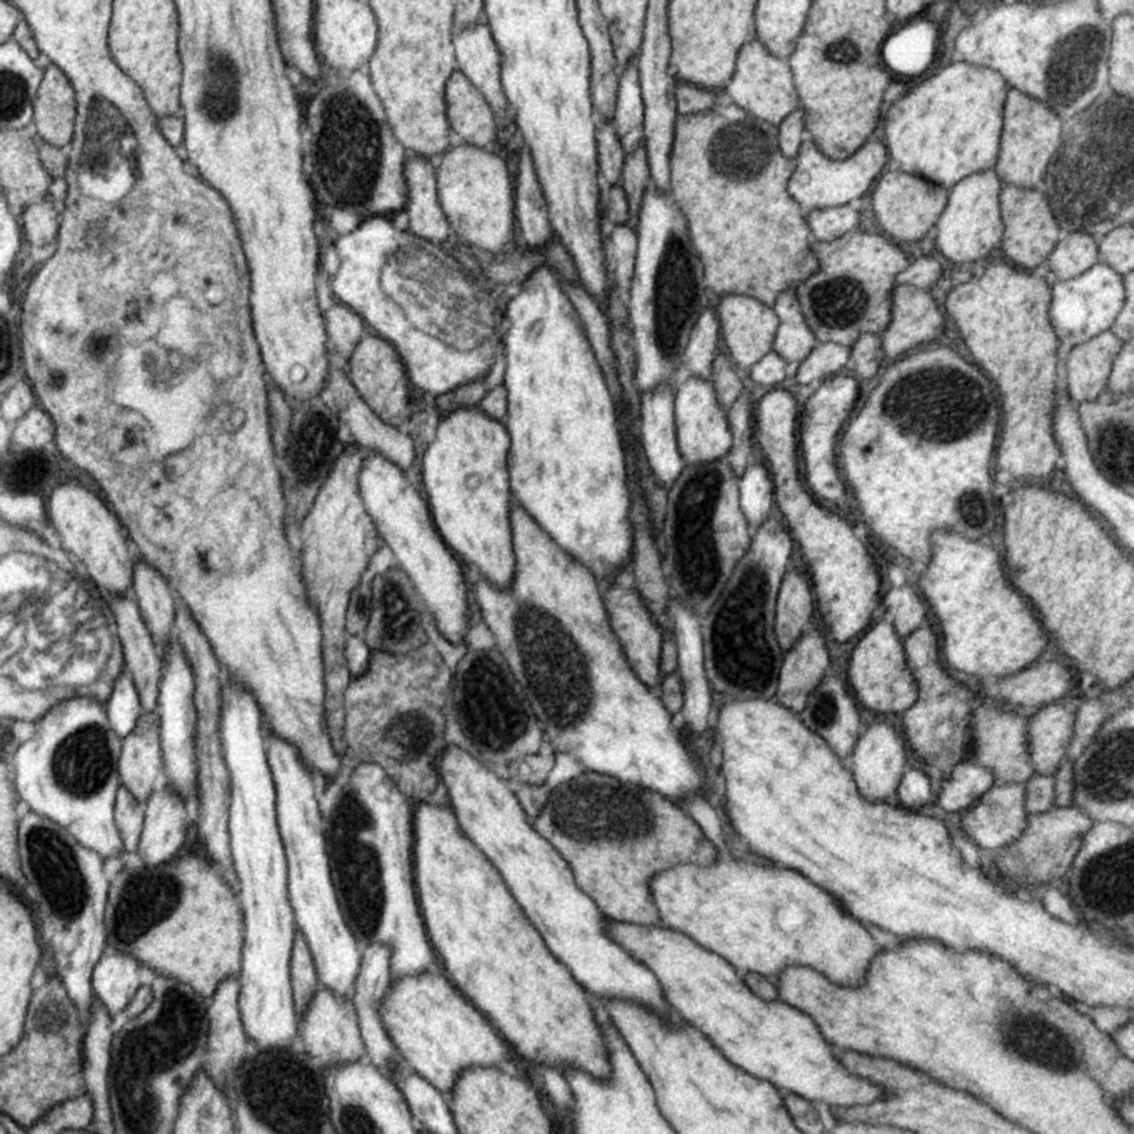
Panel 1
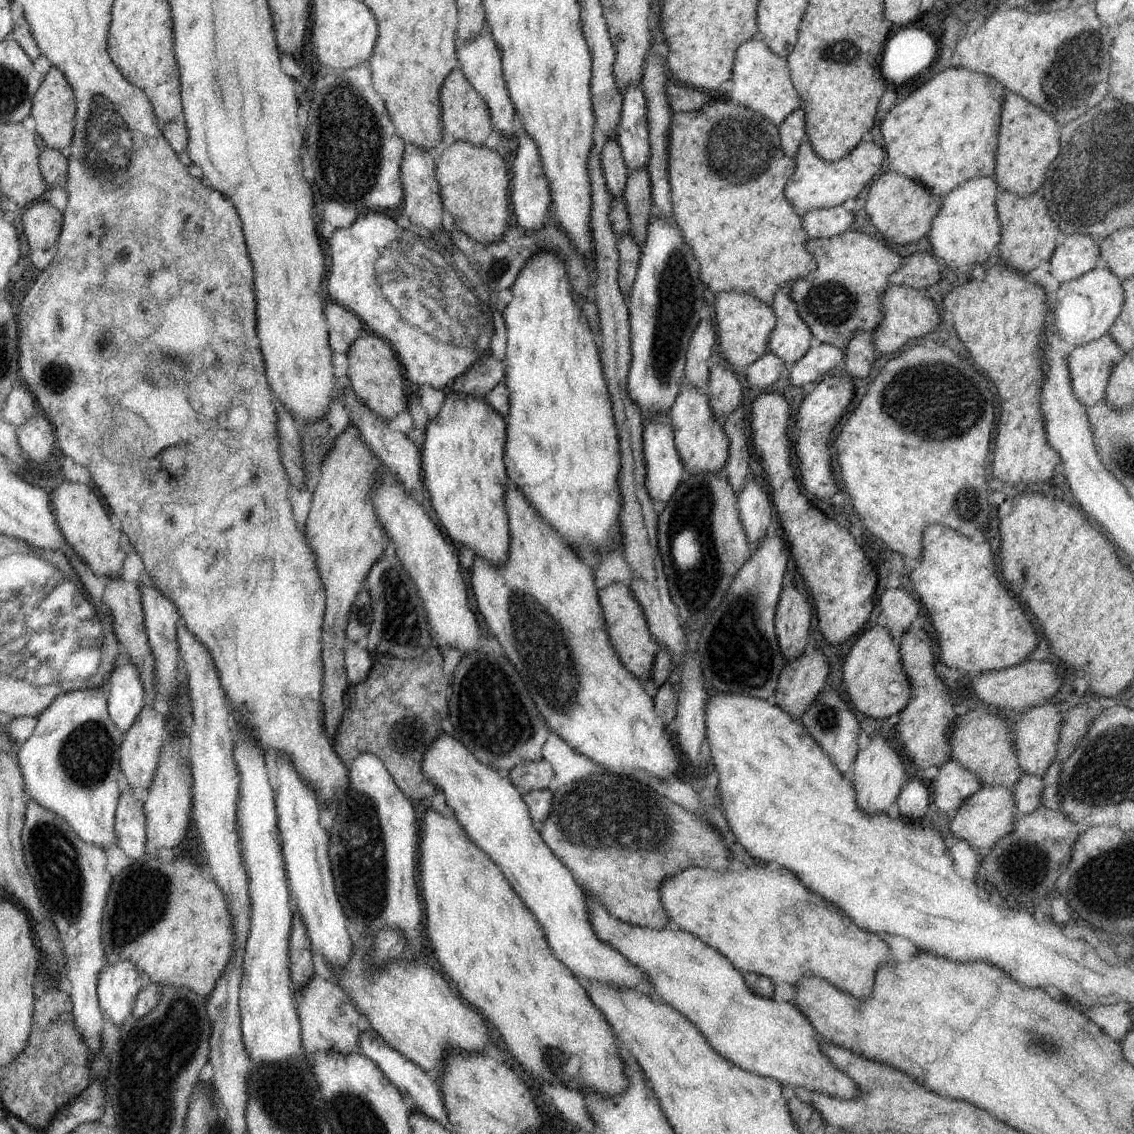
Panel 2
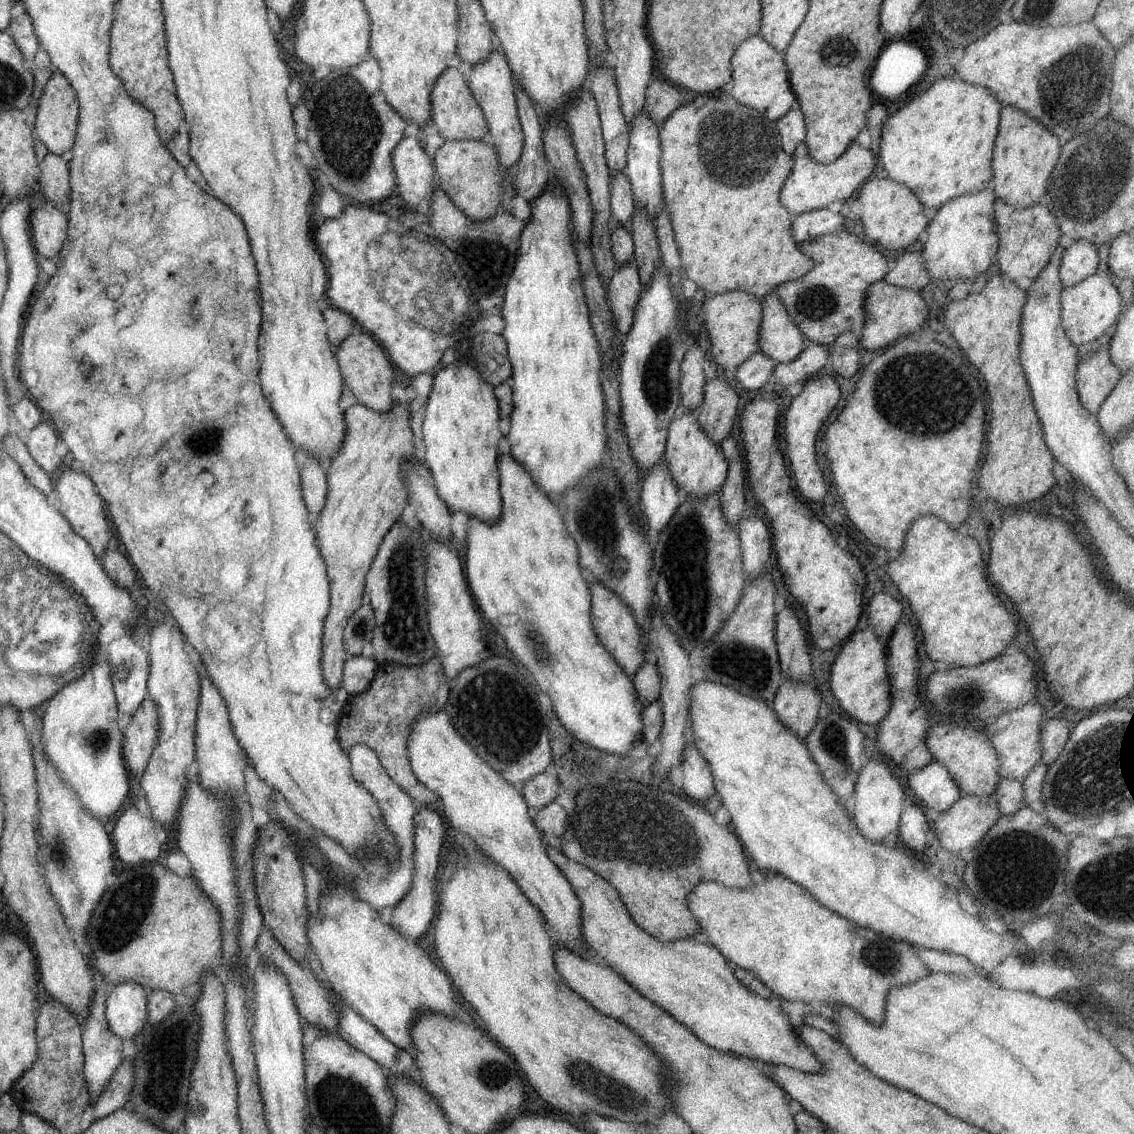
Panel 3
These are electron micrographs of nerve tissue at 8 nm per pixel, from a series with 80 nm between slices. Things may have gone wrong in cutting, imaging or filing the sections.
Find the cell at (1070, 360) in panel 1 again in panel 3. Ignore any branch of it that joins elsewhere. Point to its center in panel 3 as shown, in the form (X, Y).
(1097, 376)

